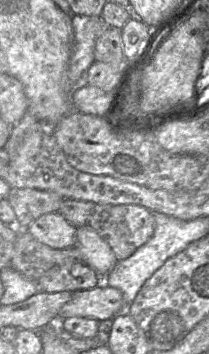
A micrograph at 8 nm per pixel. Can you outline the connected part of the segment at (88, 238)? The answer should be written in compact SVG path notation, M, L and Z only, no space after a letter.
M88 225L77 230L74 246L80 251L80 260L98 276L106 276L118 261L109 244Z

